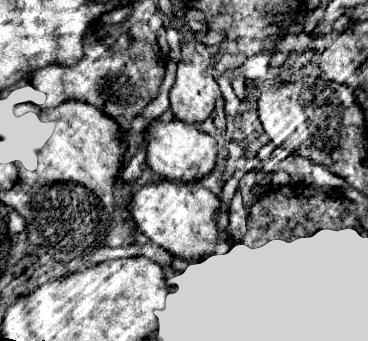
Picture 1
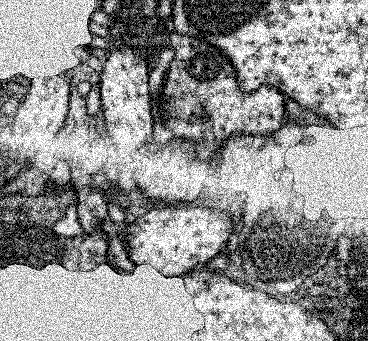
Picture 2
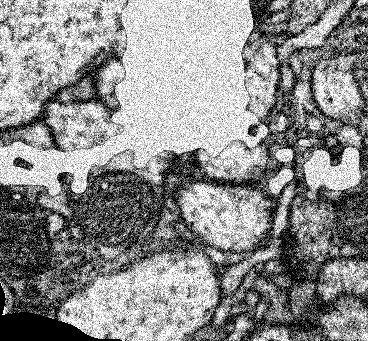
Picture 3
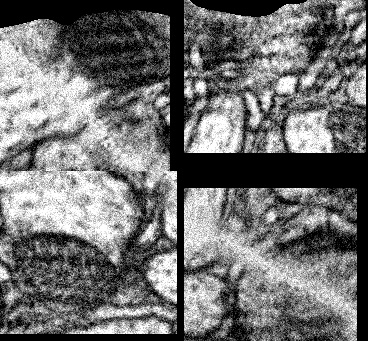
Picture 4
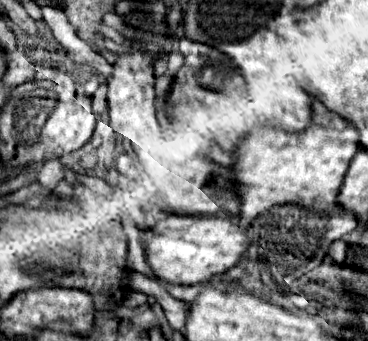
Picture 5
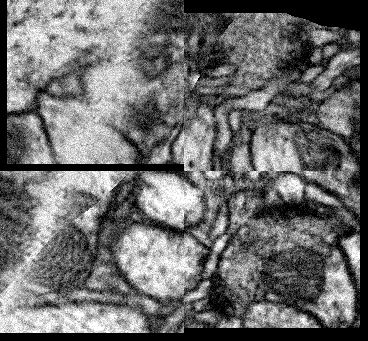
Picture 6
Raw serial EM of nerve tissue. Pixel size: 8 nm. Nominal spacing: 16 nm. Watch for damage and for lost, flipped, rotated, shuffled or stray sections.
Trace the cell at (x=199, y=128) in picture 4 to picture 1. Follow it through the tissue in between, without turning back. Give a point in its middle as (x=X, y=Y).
(x=194, y=91)

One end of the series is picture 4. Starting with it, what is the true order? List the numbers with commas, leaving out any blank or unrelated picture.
4, 1, 6, 3, 5, 2

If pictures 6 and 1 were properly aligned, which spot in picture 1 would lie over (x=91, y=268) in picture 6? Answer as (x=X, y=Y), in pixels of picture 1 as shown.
(x=110, y=227)

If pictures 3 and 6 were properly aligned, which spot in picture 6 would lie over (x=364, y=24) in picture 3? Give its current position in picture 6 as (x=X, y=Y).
(x=307, y=98)

